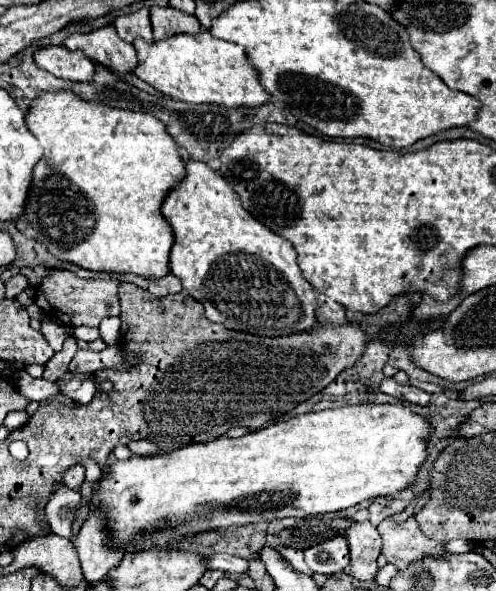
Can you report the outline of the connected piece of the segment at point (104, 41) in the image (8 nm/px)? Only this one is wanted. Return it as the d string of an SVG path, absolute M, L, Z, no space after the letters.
M112 24L100 26L88 34L70 34L64 40L70 50L82 50L90 60L112 68L114 74L132 72L138 64L136 50L130 42L124 42Z

